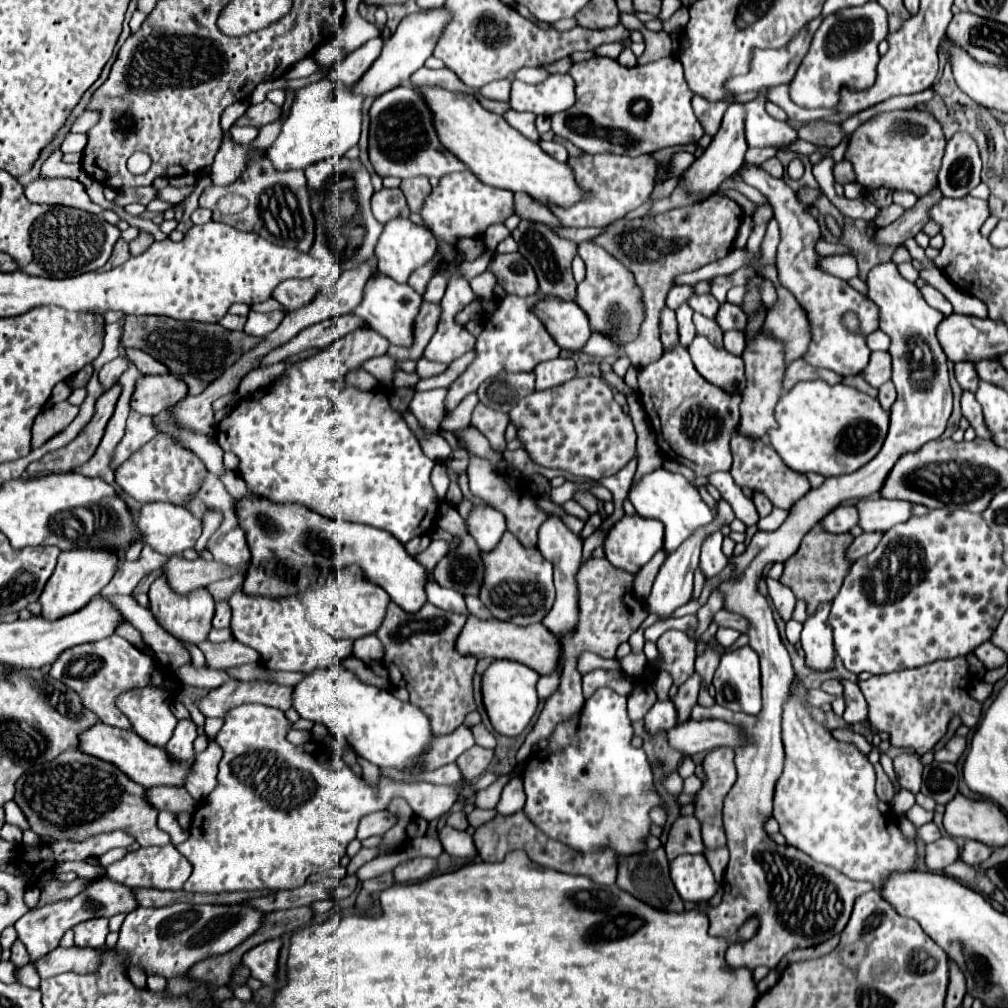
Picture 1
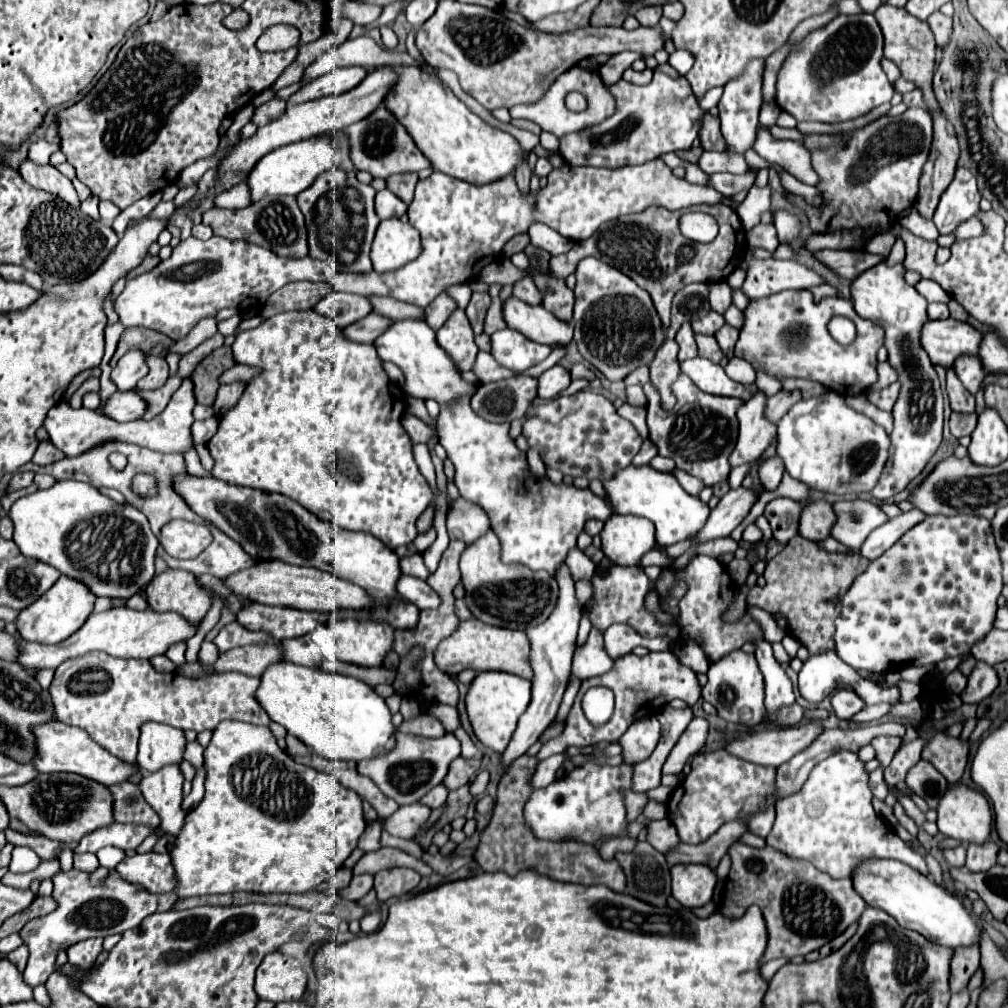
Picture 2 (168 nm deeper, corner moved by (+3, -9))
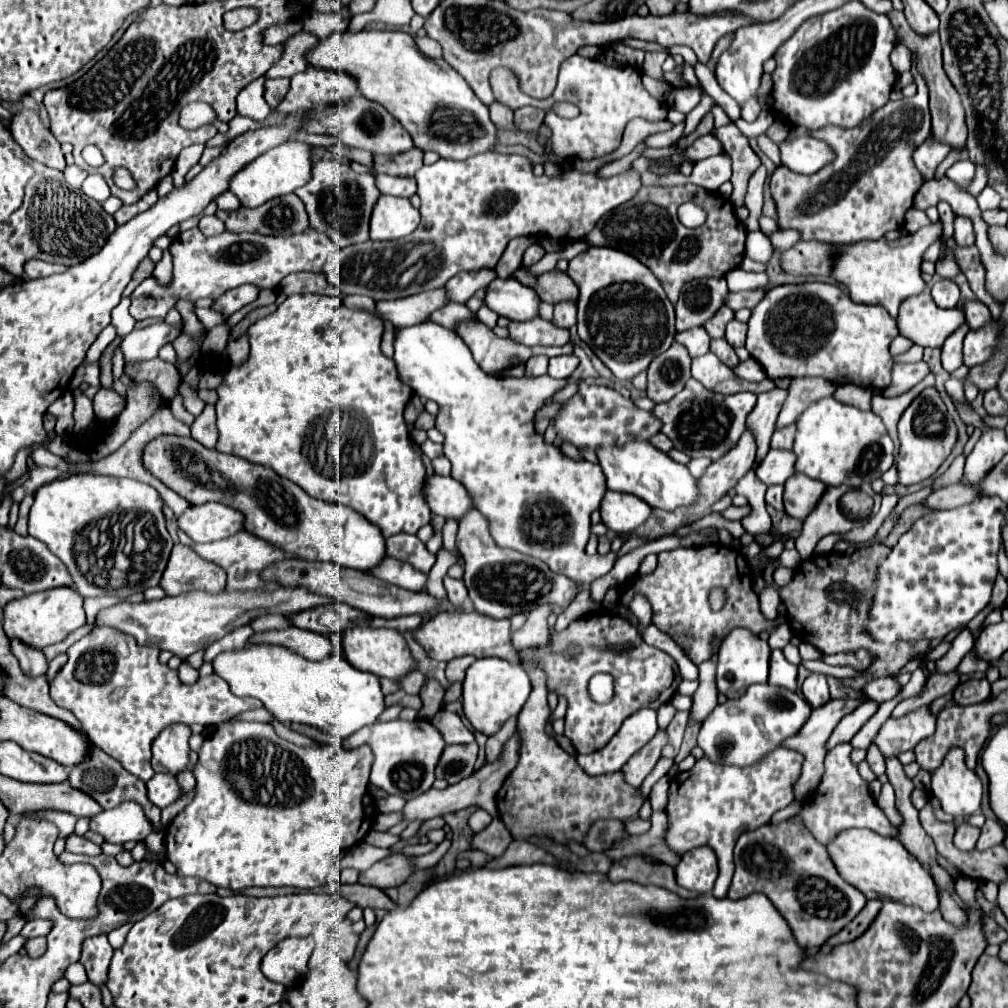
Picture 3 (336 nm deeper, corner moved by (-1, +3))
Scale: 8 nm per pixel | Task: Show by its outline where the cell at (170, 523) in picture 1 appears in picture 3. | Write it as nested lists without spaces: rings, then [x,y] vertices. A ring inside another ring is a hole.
[[[220,502],[190,506],[178,516],[178,528],[194,542],[214,542],[242,530],[244,516]]]

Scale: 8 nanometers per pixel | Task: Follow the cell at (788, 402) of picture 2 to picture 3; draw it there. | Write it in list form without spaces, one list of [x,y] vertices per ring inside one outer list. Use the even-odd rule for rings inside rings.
[[[774,388],[770,392],[758,394],[758,402],[754,410],[748,414],[746,426],[754,432],[758,440],[758,454],[756,454],[758,460],[762,460],[766,452],[770,450],[770,438],[774,434],[774,424],[776,424],[778,412],[786,396],[788,396],[788,390],[782,390],[782,388]]]

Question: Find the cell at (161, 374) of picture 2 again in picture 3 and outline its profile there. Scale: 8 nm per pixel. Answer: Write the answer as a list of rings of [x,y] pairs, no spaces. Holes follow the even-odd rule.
[[[154,358],[154,360],[142,362],[134,368],[126,368],[126,374],[136,382],[142,382],[142,380],[152,382],[162,392],[164,400],[168,400],[168,402],[172,400],[176,386],[178,386],[176,368],[170,362],[164,362],[162,358]]]

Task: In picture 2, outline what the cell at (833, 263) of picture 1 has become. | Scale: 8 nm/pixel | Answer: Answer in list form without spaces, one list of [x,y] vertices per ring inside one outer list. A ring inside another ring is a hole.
[[[746,254],[746,264],[748,270],[742,290],[750,300],[766,298],[774,292],[785,289],[810,289],[824,282],[816,272],[792,260],[774,260],[774,258],[760,260]]]

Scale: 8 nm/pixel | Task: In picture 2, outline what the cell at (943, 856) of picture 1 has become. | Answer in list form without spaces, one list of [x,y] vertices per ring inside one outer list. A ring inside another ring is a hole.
[[[964,846],[944,850],[944,858],[950,866],[964,866]]]

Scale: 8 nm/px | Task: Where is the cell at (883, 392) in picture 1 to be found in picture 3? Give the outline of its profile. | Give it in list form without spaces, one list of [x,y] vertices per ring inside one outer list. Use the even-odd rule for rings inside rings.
[[[916,362],[916,364],[896,364],[892,368],[892,384],[882,390],[882,396],[900,396],[914,388],[918,382],[922,382],[928,376],[928,366],[926,362]]]

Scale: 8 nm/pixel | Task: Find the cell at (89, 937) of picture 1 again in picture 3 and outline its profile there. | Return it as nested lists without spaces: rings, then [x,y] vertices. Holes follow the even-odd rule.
[[[104,934],[86,938],[82,942],[82,954],[80,954],[80,964],[86,968],[88,980],[92,984],[104,984],[106,982],[106,966],[110,964],[112,956],[112,946],[108,944]]]

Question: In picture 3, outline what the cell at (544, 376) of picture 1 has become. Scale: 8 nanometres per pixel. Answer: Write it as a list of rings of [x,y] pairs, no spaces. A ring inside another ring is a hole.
[[[574,354],[568,356],[558,356],[558,358],[550,358],[550,366],[548,366],[548,374],[552,378],[570,378],[572,372],[578,366],[578,358]]]

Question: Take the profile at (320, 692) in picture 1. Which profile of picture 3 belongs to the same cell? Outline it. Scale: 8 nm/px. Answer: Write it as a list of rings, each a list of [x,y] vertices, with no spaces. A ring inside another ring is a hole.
[[[244,646],[240,650],[216,656],[214,672],[230,684],[230,688],[236,696],[252,696],[252,698],[262,700],[262,704],[280,722],[308,724],[308,726],[322,730],[324,734],[338,738],[340,742],[346,740],[348,736],[352,736],[354,732],[358,732],[360,728],[376,724],[380,714],[386,710],[386,702],[384,702],[384,694],[382,694],[378,676],[356,670],[354,666],[348,664],[348,660],[344,656],[338,656],[338,654],[318,660],[318,662],[312,662],[312,660],[306,660],[306,658],[298,656],[296,652],[290,652],[288,648],[282,648],[282,646]]]

